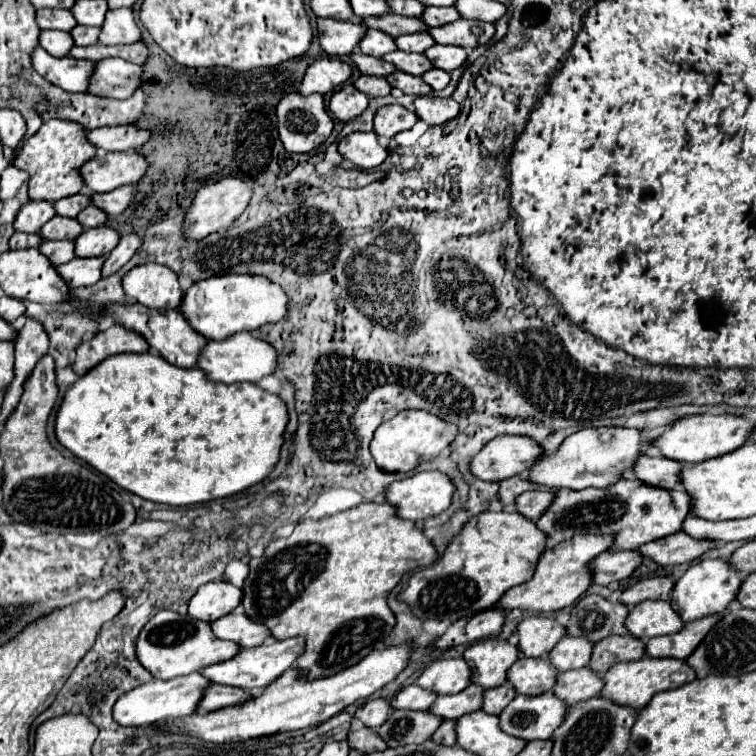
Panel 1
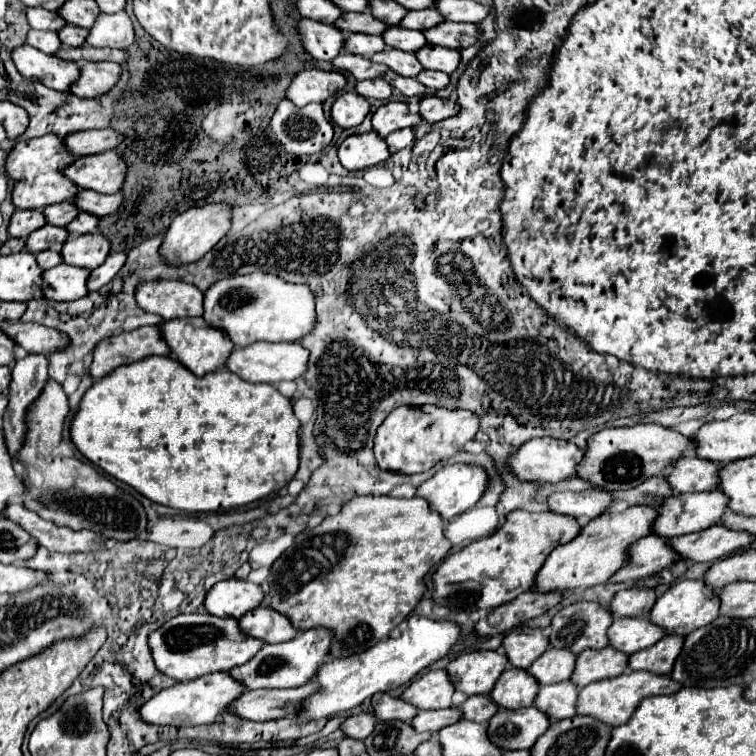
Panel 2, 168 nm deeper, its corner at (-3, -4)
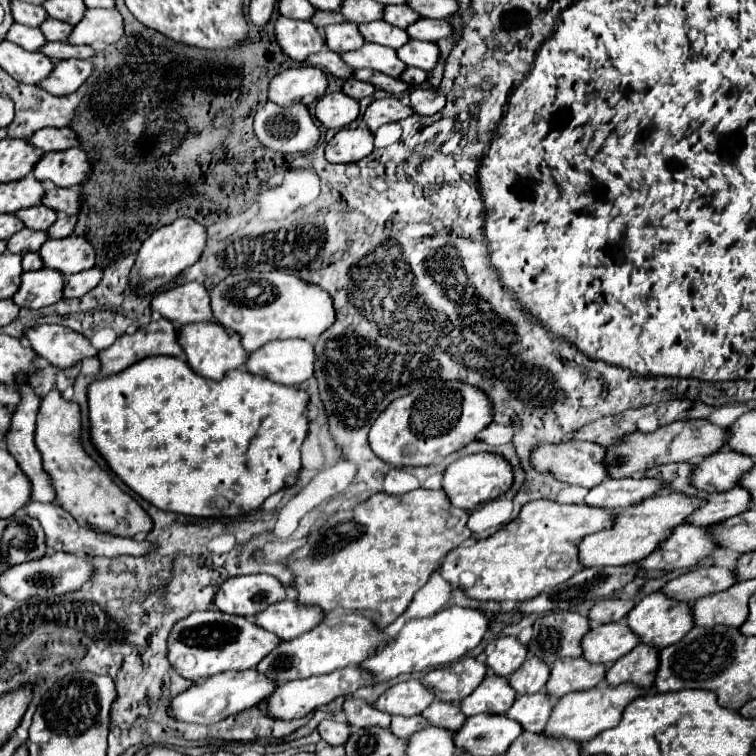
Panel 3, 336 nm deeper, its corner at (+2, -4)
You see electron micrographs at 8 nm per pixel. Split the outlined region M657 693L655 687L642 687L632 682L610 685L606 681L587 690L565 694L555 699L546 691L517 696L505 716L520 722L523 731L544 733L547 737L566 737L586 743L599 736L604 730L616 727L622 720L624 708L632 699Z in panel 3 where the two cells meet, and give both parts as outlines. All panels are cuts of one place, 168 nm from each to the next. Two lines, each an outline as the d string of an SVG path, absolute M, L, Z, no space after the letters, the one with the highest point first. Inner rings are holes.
M602 681L594 688L565 694L557 699L543 733L547 737L566 737L586 743L604 730L616 727L622 720L624 708L632 702L632 699L653 693L657 693L655 687L642 687L632 682L610 685Z
M546 691L517 696L505 716L520 722L523 731L543 733L556 701Z

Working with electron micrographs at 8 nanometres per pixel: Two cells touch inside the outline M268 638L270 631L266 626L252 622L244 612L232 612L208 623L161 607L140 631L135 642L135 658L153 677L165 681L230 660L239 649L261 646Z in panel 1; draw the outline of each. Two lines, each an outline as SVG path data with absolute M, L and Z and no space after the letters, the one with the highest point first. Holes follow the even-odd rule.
M162 607L146 622L135 642L135 658L139 664L153 677L164 681L199 672L207 666L230 660L238 651L238 643L214 636L210 623L189 615L182 616L178 611Z
M232 612L210 623L218 639L238 643L239 649L261 646L270 638L270 631L264 625L246 617L244 612Z

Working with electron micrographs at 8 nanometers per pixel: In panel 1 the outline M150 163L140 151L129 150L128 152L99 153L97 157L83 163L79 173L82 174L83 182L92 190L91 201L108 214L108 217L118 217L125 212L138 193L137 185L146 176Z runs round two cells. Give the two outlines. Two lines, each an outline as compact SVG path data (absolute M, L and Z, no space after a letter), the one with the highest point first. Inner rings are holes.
M140 151L99 153L83 163L79 173L93 193L105 193L126 185L138 185L150 163Z
M126 185L110 192L93 193L91 201L94 206L104 210L108 217L118 217L135 203L137 193L137 185Z

